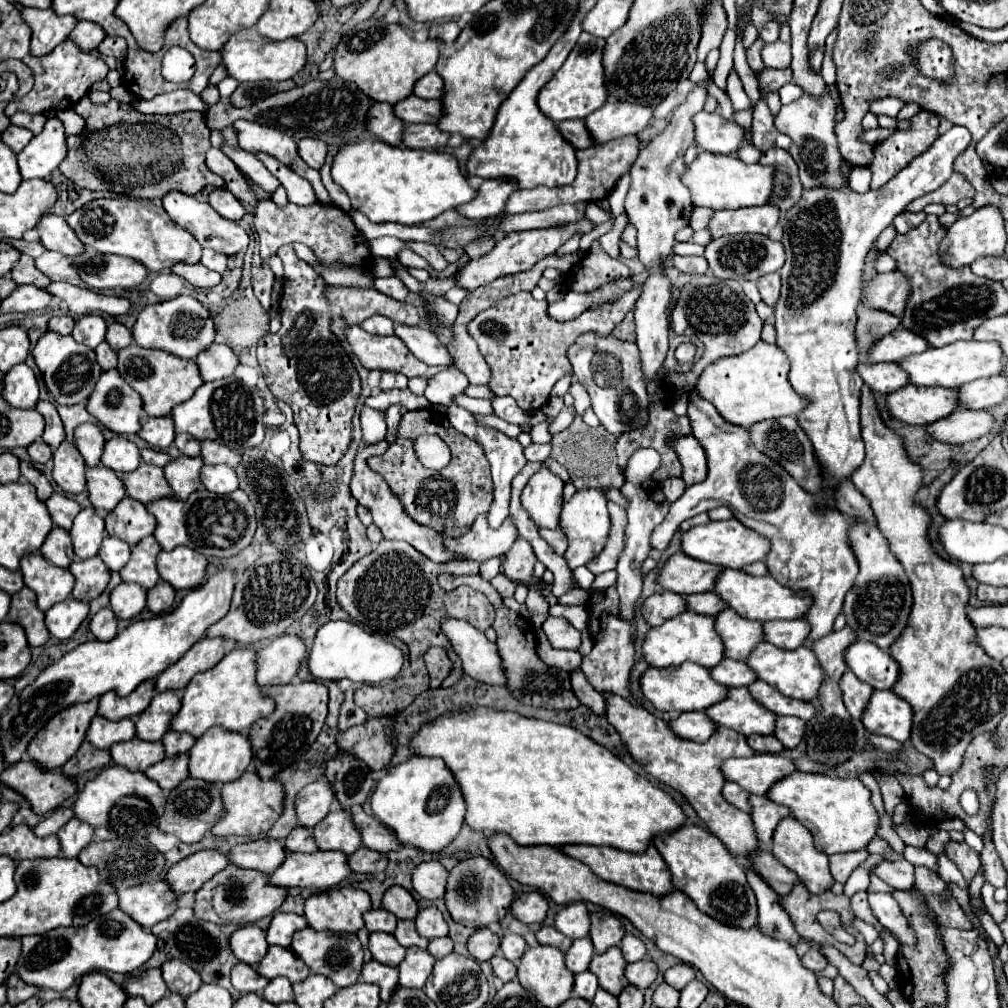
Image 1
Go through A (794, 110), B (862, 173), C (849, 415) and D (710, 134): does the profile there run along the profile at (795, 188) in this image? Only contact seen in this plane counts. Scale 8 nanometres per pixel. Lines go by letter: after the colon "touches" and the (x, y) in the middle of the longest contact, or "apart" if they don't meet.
A: touches (797, 168)
B: apart
C: touches (796, 202)
D: apart

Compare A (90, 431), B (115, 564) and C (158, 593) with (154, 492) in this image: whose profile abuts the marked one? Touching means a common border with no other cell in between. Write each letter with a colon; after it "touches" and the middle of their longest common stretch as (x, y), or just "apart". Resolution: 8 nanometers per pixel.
A: apart
B: apart
C: apart

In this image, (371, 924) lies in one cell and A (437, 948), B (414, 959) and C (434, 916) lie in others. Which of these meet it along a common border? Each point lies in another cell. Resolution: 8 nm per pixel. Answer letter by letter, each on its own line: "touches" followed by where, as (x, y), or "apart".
A: apart
B: apart
C: apart

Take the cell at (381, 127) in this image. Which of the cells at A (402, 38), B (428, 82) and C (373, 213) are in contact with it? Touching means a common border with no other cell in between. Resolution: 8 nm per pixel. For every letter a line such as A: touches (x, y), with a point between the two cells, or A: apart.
A: touches (382, 101)
B: apart
C: touches (383, 141)

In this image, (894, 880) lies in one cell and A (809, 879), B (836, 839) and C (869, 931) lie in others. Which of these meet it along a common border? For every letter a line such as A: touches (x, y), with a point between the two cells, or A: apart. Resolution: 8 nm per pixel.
A: apart
B: apart
C: apart

